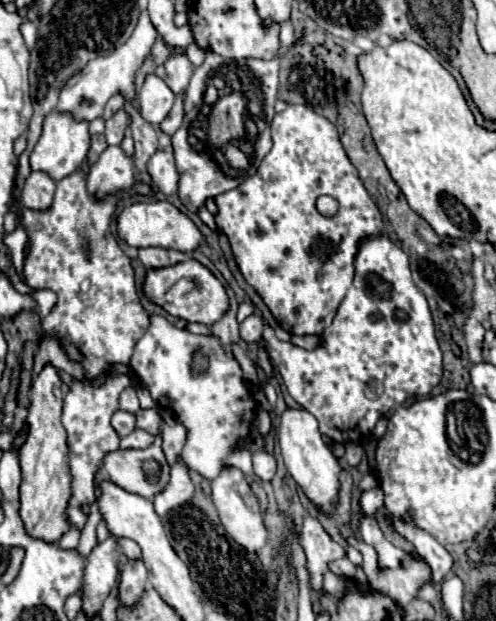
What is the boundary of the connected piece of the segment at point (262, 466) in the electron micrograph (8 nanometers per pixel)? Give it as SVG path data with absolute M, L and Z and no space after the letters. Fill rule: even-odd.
M256 452L252 454L252 460L254 460L254 474L262 480L272 480L274 474L276 474L276 460L274 456L270 456L268 452Z

